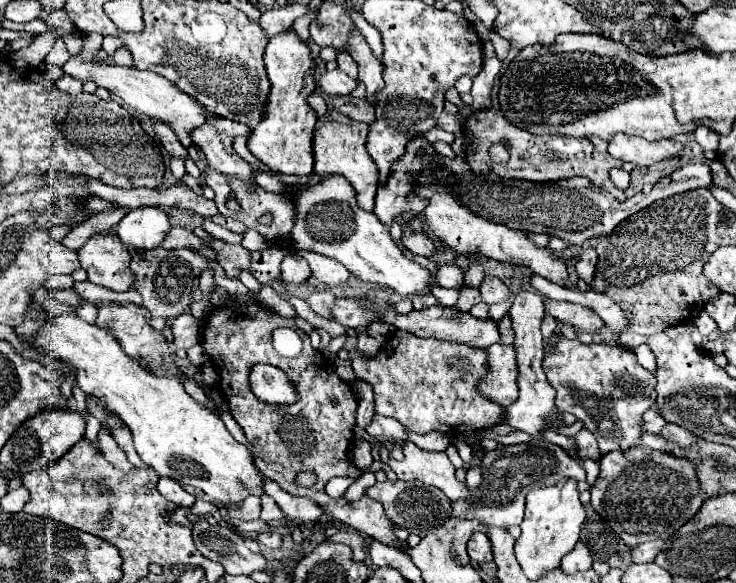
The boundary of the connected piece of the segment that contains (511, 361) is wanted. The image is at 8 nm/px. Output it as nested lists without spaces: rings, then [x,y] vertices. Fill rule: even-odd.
[[[489,345],[487,349],[487,375],[479,381],[477,391],[499,403],[501,407],[509,407],[515,401],[515,379],[517,379],[517,361],[513,345]]]

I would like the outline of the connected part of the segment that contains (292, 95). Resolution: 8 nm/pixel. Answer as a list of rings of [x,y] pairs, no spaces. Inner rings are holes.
[[[285,29],[271,37],[265,47],[265,67],[271,81],[269,107],[261,123],[253,129],[247,147],[267,167],[285,175],[313,173],[313,131],[317,113],[309,105],[309,95],[315,91],[315,61],[307,41],[299,39],[293,29]]]

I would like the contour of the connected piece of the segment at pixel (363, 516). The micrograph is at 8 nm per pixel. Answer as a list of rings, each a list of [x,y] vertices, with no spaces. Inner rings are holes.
[[[253,301],[251,305],[245,305],[243,311],[237,307],[217,311],[205,327],[201,343],[205,353],[219,369],[219,389],[229,403],[231,415],[241,425],[247,443],[255,447],[253,461],[259,473],[275,481],[283,491],[291,495],[305,495],[315,499],[333,519],[347,523],[371,539],[409,555],[409,551],[397,539],[393,523],[385,515],[381,503],[373,503],[371,499],[363,497],[355,503],[347,503],[345,499],[331,499],[325,493],[325,485],[331,477],[361,477],[361,471],[349,461],[349,443],[353,443],[357,399],[353,389],[341,381],[335,371],[323,371],[323,357],[309,343],[303,343],[303,351],[297,357],[281,357],[271,343],[271,333],[277,327],[279,317],[261,303]],[[257,363],[269,363],[287,373],[289,381],[297,389],[297,401],[293,405],[265,403],[253,395],[249,387],[249,371]],[[305,469],[317,475],[317,483],[309,489],[295,485],[295,475]]]

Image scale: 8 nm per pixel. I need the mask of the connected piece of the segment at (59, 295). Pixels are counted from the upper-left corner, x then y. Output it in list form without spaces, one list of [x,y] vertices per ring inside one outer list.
[[[71,287],[71,289],[61,289],[61,291],[49,291],[51,293],[51,297],[55,299],[55,301],[63,301],[63,303],[67,303],[67,305],[71,305],[71,307],[81,307],[85,301],[75,293],[75,289]]]

